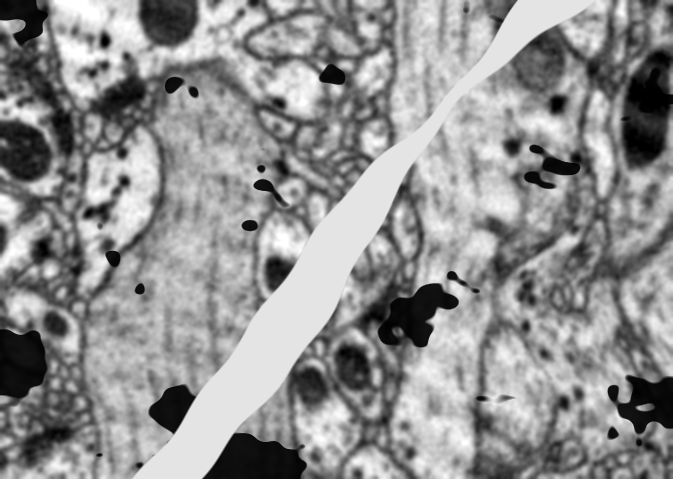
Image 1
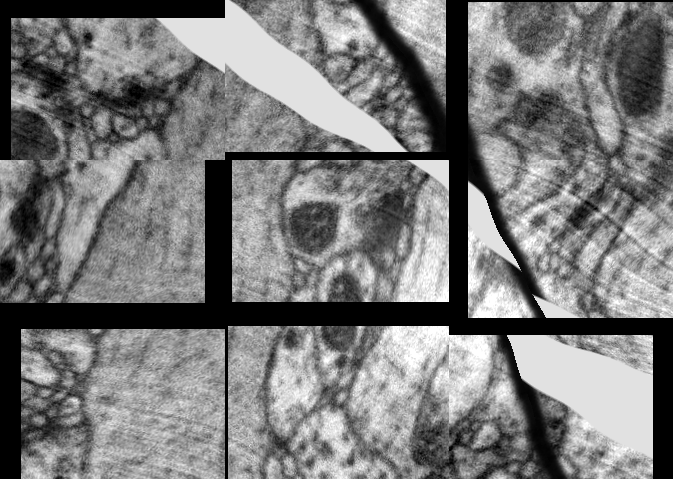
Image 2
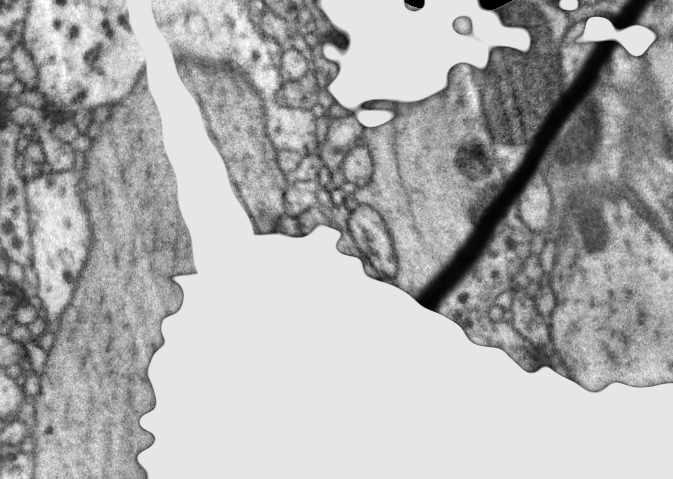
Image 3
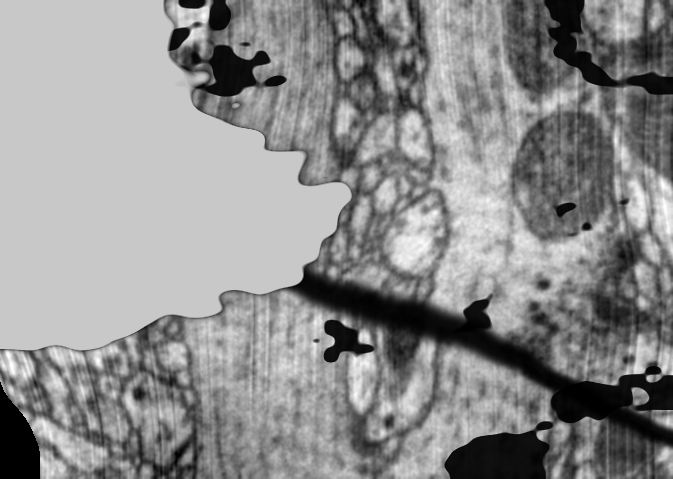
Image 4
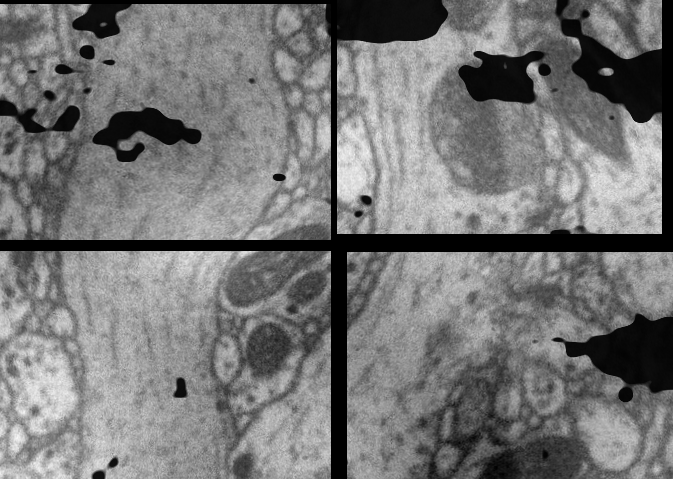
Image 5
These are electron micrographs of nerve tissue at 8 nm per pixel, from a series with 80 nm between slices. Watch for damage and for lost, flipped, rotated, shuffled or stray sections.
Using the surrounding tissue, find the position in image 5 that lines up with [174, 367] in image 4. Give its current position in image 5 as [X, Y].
[58, 332]

